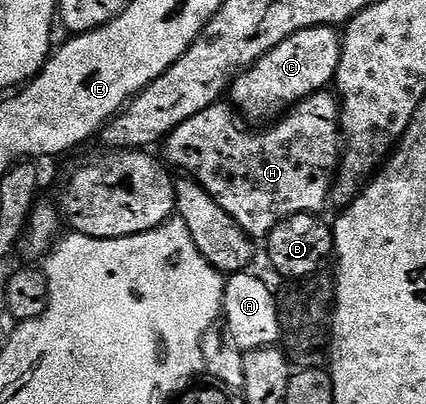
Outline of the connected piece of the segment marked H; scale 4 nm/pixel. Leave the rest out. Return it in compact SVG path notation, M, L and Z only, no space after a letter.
M331 92L310 94L266 128L255 129L259 131L247 130L248 123L237 116L234 105L223 105L216 104L205 108L205 112L197 112L197 116L185 120L185 124L167 135L162 143L166 165L180 166L184 175L201 183L205 192L209 192L209 196L213 196L253 240L266 239L273 228L287 218L323 212L327 201L332 201L333 183L341 161L341 103L338 97Z

